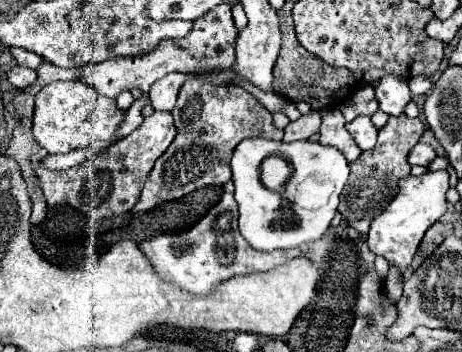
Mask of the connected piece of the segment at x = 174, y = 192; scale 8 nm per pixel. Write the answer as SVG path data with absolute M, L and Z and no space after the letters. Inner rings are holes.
M187 79L171 115L175 117L177 135L169 149L155 161L139 201L131 209L133 215L149 213L159 205L181 199L201 187L225 185L231 179L231 153L243 139L283 139L283 131L273 125L273 115L239 85L217 87L203 79Z

